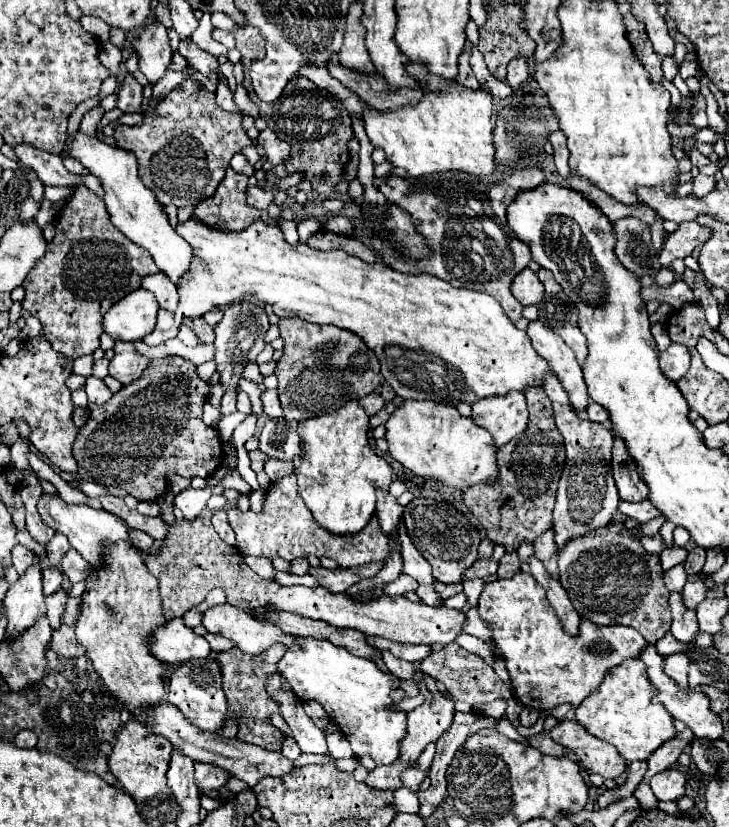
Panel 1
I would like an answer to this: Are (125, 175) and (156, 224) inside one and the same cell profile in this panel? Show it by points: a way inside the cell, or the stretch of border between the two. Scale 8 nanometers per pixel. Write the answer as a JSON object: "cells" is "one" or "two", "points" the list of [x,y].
{"cells":"one","points":[[139,199]]}

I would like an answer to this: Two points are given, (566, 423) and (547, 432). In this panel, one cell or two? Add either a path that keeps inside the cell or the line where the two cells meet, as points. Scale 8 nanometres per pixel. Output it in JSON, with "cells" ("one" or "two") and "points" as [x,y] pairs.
{"cells":"two","points":[[542,387],[552,403],[553,419],[559,433],[562,435],[562,442],[564,443],[566,453],[565,466],[562,468],[558,486]]}

